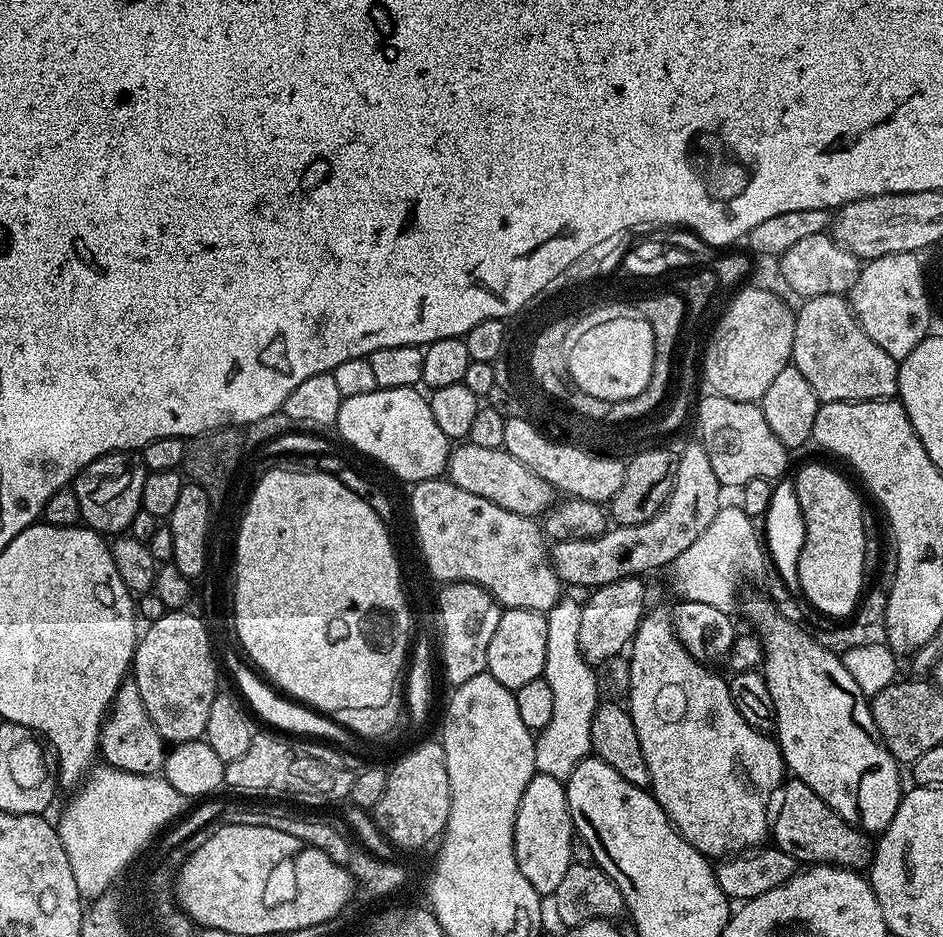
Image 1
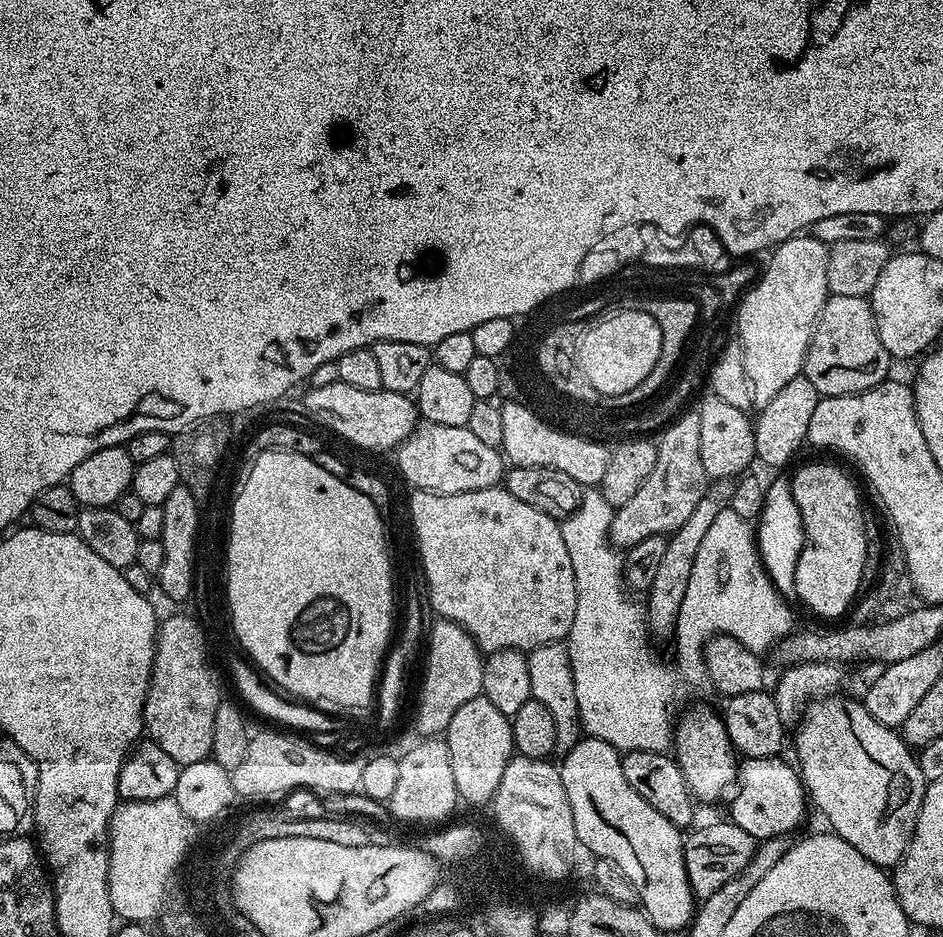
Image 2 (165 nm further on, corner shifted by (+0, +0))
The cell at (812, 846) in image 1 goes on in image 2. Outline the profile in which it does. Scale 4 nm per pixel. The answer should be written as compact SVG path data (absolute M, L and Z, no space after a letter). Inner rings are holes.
M779 755L745 759L738 768L738 779L731 793L733 796L730 820L758 842L795 833L795 828L800 824L800 815L804 812L804 781L800 779L799 771L782 759Z

